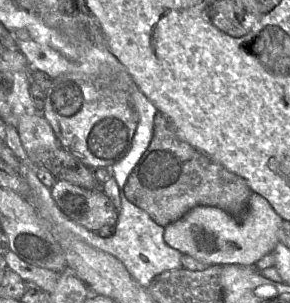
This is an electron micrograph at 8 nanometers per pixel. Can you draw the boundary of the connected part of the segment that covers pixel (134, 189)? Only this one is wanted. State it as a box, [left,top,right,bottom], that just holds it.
[124,111,252,227]

